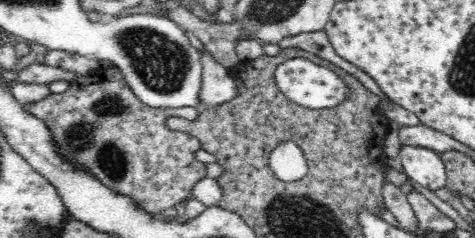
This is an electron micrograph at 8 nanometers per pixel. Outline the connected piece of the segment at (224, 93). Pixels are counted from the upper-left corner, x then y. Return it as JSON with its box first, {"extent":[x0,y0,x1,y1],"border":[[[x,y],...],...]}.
{"extent":[196,51,240,115],"border":[[[207,51],[201,55],[203,65],[202,85],[198,100],[200,105],[196,107],[198,115],[204,110],[211,110],[214,106],[224,105],[227,101],[238,95],[240,84],[228,74],[228,69],[214,60],[214,57]]]}

